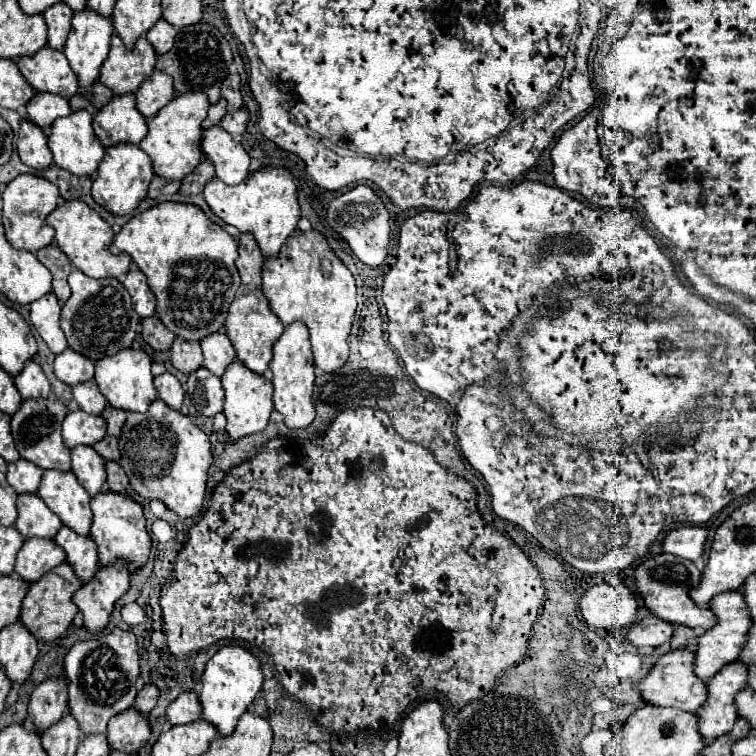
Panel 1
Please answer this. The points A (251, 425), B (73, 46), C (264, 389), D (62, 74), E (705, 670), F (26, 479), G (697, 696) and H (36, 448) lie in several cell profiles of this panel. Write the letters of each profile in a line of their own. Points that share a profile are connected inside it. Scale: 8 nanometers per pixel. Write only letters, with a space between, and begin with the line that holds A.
A C
B
D
E
F
G
H

